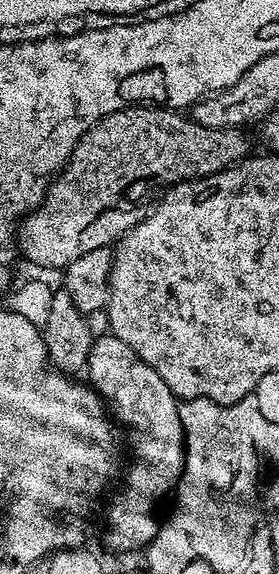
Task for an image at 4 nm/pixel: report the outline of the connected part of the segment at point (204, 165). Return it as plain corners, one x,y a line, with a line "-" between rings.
130,105
128,109
121,111
113,111
109,115
105,115
105,119
101,119
90,129
85,135
81,135
81,139
77,143
77,147
71,152
71,157
67,164
55,174
52,182
47,187
47,193
43,196
43,202
35,209
31,210
17,226
17,249
27,261
32,261
35,265
40,265
43,269
56,269
61,271
66,265
71,263
73,259
79,259
81,255
85,255
89,251
97,251
98,249
106,249
114,246
119,238
127,234
131,228
143,220
145,216
145,205
143,209
143,193
150,191
154,185
163,185
162,187
170,187
176,185
179,181
194,181
196,177
208,177
210,173
216,173
222,169
229,169
232,165
239,164
248,156
246,132
239,129
210,129
209,127
201,127
201,123
192,121
190,116
184,115
182,112
156,107
154,105

